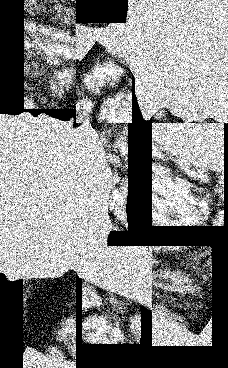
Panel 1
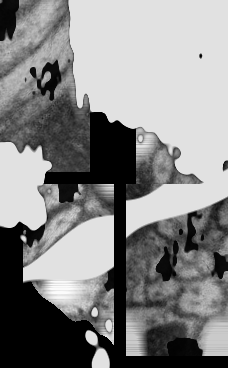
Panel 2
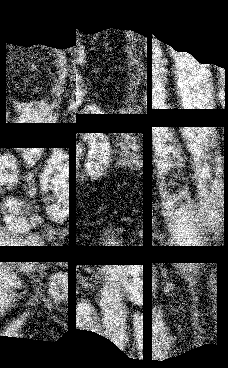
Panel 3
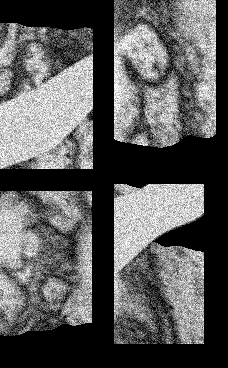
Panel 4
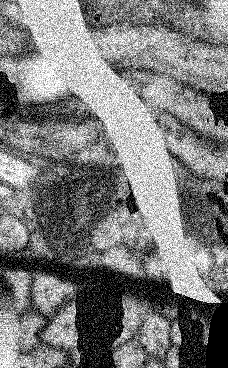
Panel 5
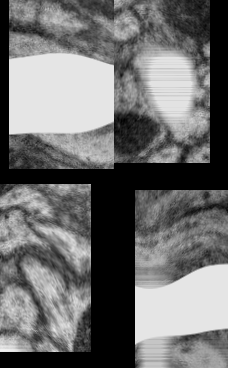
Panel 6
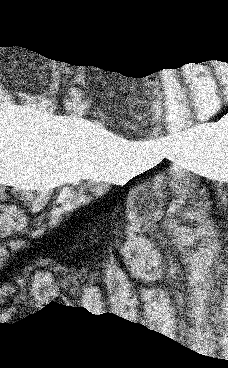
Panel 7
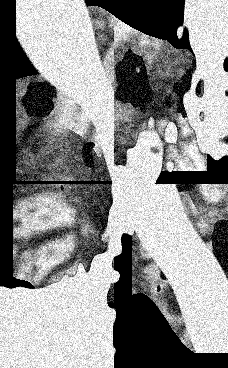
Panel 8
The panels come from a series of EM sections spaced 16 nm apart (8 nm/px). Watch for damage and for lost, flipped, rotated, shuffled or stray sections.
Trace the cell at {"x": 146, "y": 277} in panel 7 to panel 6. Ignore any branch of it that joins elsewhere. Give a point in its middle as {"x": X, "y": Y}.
{"x": 197, "y": 360}

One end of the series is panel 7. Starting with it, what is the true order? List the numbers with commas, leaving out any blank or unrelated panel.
7, 5, 3, 1, 8, 2, 4, 6

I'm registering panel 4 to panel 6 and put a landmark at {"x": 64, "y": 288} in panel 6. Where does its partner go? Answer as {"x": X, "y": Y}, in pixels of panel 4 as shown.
{"x": 7, "y": 68}

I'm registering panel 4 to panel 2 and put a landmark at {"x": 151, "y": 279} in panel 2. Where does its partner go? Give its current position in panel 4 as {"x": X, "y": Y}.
{"x": 25, "y": 257}

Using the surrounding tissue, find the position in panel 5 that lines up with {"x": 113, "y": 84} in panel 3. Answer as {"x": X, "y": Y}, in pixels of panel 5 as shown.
{"x": 199, "y": 209}

